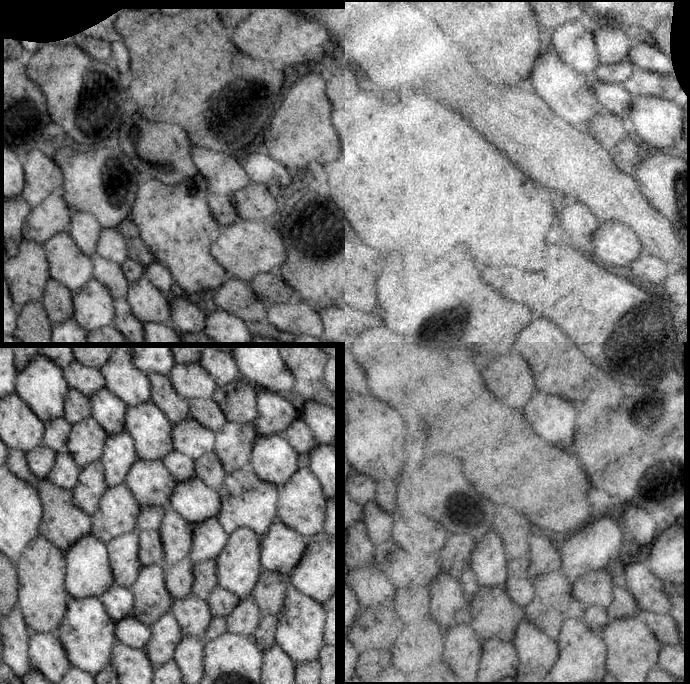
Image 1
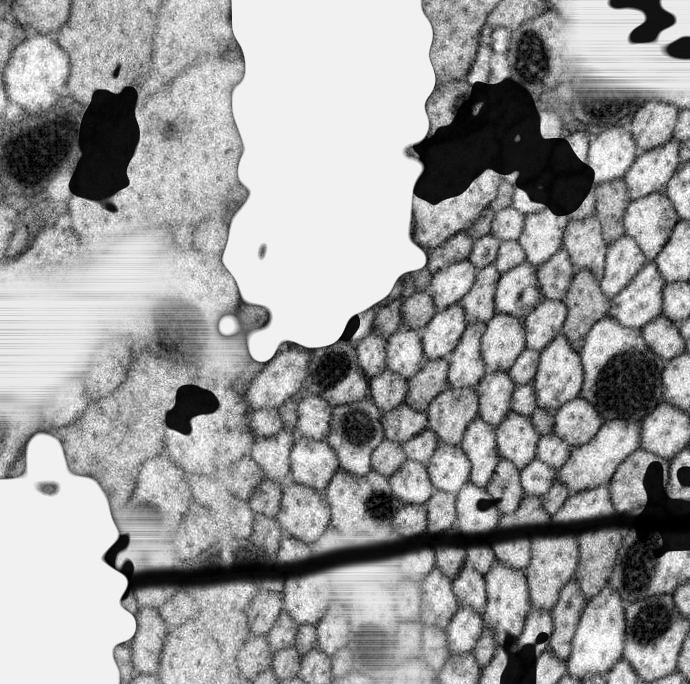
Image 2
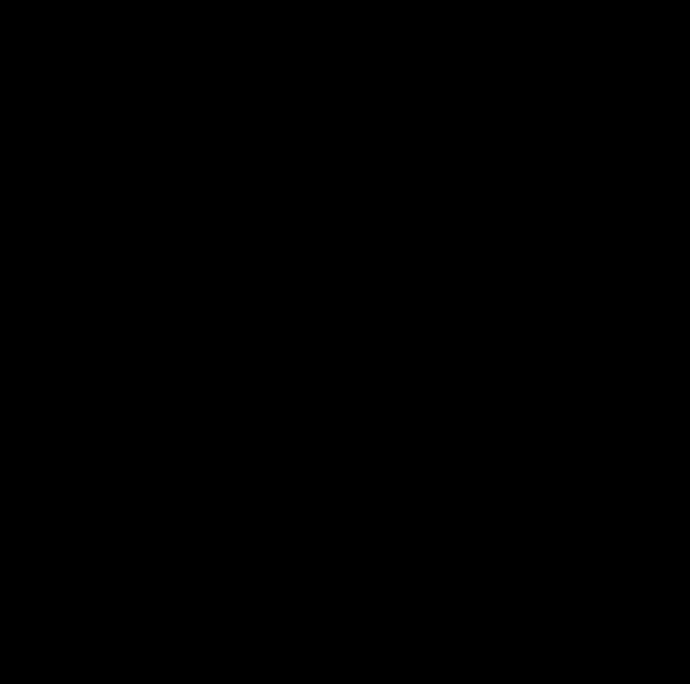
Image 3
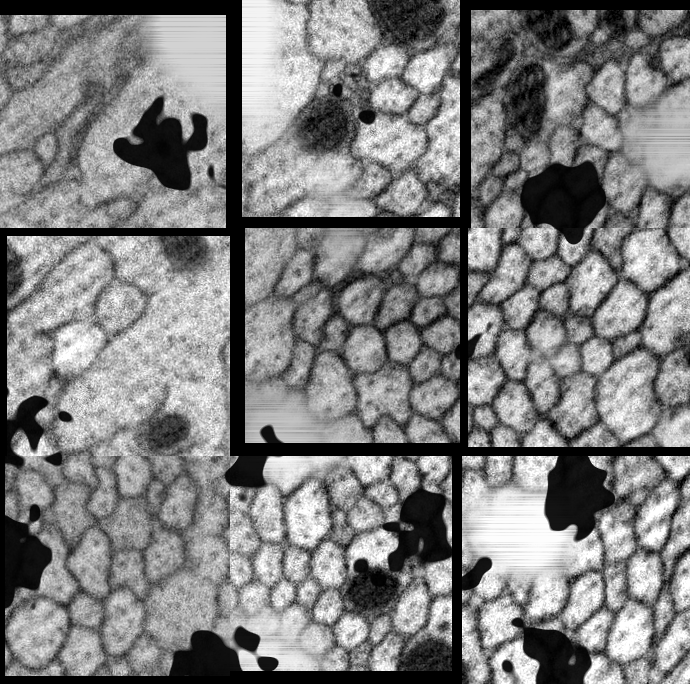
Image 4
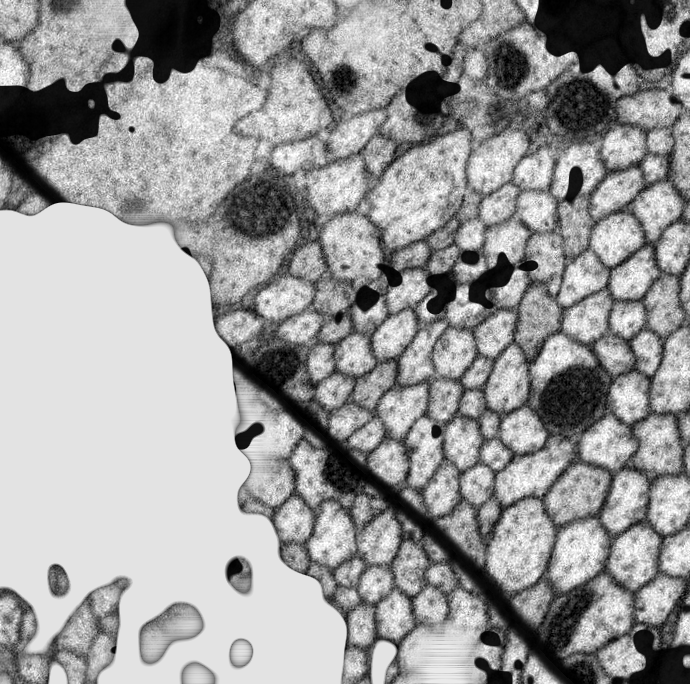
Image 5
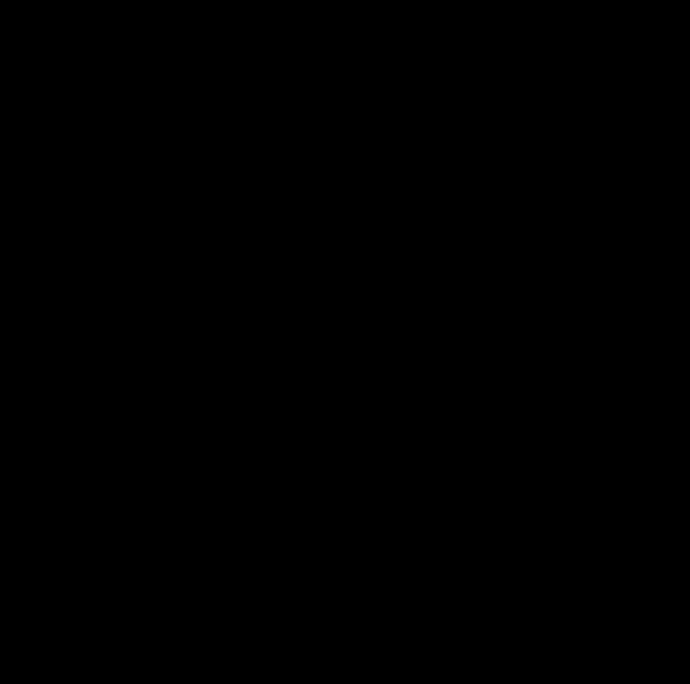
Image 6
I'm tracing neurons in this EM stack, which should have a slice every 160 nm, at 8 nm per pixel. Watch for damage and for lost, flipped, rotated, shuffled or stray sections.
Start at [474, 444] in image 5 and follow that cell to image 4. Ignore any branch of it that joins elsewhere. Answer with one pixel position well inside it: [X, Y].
[548, 333]

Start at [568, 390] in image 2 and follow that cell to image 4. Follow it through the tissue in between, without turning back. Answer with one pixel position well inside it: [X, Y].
[596, 278]

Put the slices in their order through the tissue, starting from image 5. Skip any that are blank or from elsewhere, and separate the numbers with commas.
5, 2, 1, 4

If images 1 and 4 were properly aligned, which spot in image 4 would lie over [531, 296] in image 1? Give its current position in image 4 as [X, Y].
[83, 223]

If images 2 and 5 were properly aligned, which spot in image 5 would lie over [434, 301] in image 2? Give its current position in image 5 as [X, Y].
[391, 306]

